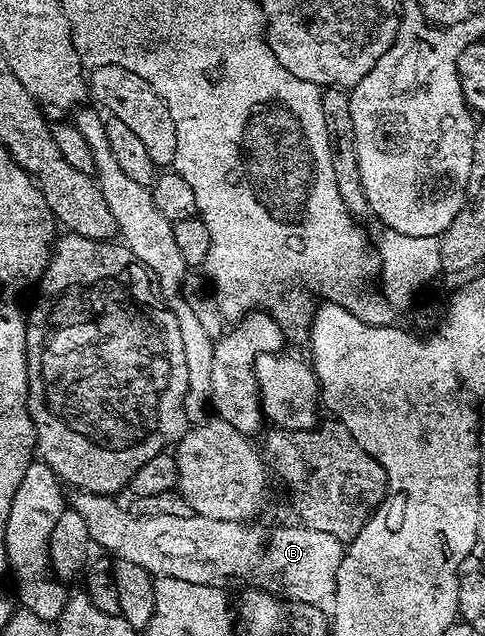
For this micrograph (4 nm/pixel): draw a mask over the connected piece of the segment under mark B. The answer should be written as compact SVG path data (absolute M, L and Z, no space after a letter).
M75 491L72 508L84 518L88 534L111 557L144 566L151 576L180 578L183 582L222 588L233 580L247 580L247 585L272 592L298 604L319 606L333 601L336 570L344 555L343 541L312 530L298 528L250 528L246 522L220 522L216 518L144 518L134 516L117 504L114 496Z

